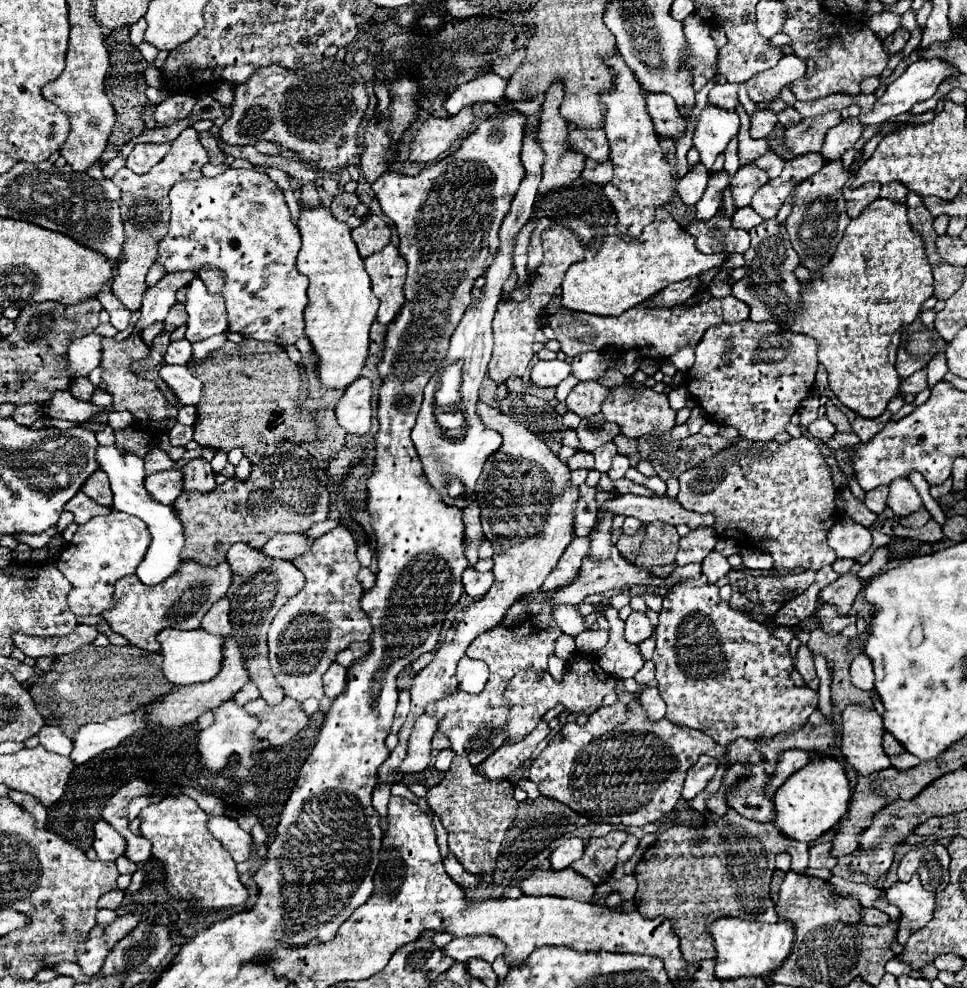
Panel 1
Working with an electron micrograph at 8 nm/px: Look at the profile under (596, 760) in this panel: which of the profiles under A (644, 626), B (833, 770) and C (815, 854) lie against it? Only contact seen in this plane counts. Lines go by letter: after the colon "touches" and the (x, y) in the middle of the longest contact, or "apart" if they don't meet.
A: apart
B: touches (821, 753)
C: apart

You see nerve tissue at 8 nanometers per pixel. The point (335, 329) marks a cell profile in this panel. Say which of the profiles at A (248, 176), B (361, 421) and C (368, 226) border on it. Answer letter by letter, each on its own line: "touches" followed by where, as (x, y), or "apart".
A: touches (305, 276)
B: touches (351, 383)
C: touches (355, 245)

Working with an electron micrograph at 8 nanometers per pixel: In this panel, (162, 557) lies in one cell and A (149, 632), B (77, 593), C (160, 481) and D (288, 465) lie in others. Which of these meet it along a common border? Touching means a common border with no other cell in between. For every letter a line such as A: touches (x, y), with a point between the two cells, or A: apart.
A: touches (159, 581)
B: touches (147, 528)
C: touches (150, 494)
D: touches (182, 529)

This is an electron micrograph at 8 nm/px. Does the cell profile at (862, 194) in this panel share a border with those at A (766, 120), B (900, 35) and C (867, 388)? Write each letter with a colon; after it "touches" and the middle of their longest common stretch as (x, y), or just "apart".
A: apart
B: apart
C: touches (865, 207)

